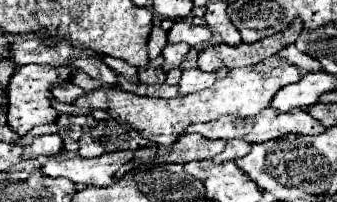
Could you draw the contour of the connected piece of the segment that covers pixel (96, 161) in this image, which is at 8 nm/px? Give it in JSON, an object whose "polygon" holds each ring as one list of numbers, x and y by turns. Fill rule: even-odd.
{"polygon":[[116,150,106,152,96,158,70,158,70,160,56,160,48,158,42,166,42,172,50,178,68,178,74,184,84,186,108,186,114,182,114,172,132,158,132,150]]}

